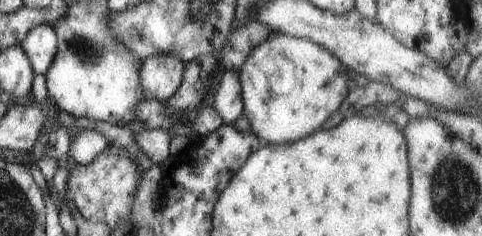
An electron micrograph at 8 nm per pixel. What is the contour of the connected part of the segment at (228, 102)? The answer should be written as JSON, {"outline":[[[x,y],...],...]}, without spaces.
{"outline":[[[223,70],[210,105],[221,119],[221,125],[233,125],[233,121],[242,114],[240,94],[237,70]]]}

